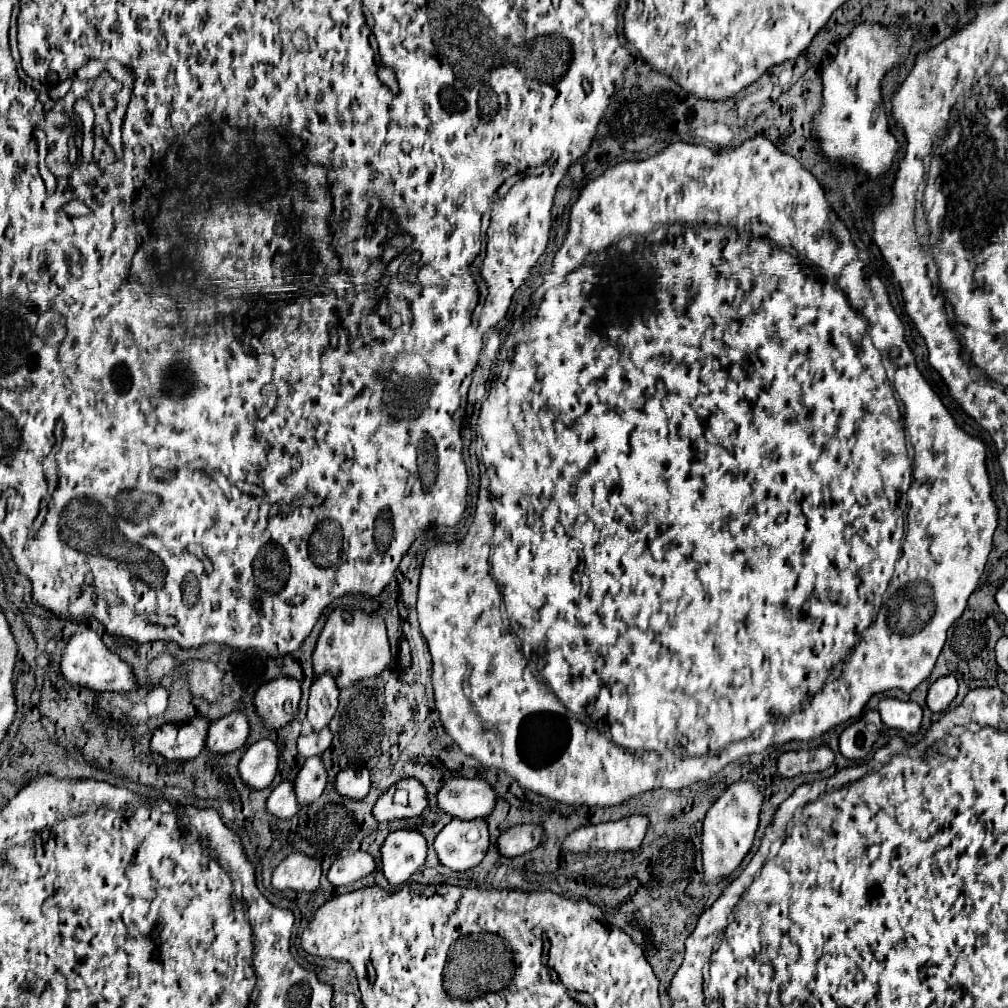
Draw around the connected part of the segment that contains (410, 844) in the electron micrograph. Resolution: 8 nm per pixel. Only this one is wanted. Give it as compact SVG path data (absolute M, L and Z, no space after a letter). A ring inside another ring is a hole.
M415 829L393 831L381 847L381 857L381 867L389 885L403 885L417 869L425 865L427 839Z

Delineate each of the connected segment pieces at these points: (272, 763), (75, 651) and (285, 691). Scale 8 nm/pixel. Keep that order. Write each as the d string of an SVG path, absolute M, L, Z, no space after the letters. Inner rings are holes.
M259 739L253 743L239 763L241 779L255 789L265 789L277 775L279 747L271 739Z
M83 629L83 631L75 633L69 639L69 643L67 643L65 651L63 651L61 671L63 671L63 677L69 683L77 683L77 685L93 689L97 693L103 693L103 691L135 691L135 689L139 689L139 683L137 683L137 677L135 677L131 665L127 661L123 661L115 651L107 649L101 635L97 635L91 629Z
M277 677L265 683L255 695L255 707L263 717L263 723L271 731L279 731L283 725L291 721L297 713L297 705L301 699L301 683L295 677ZM285 705L291 705L293 715L285 711Z

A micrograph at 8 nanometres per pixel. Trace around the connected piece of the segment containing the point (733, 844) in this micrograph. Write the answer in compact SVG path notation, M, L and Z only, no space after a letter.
M737 781L709 807L701 835L703 883L721 883L741 865L755 839L761 803L763 803L763 795L755 783Z

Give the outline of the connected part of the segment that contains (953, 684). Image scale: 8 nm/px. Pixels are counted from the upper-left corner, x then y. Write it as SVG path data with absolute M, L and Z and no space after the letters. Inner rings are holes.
M945 675L939 677L927 693L927 705L933 713L945 711L949 707L949 703L955 699L957 695L957 677L955 675Z

